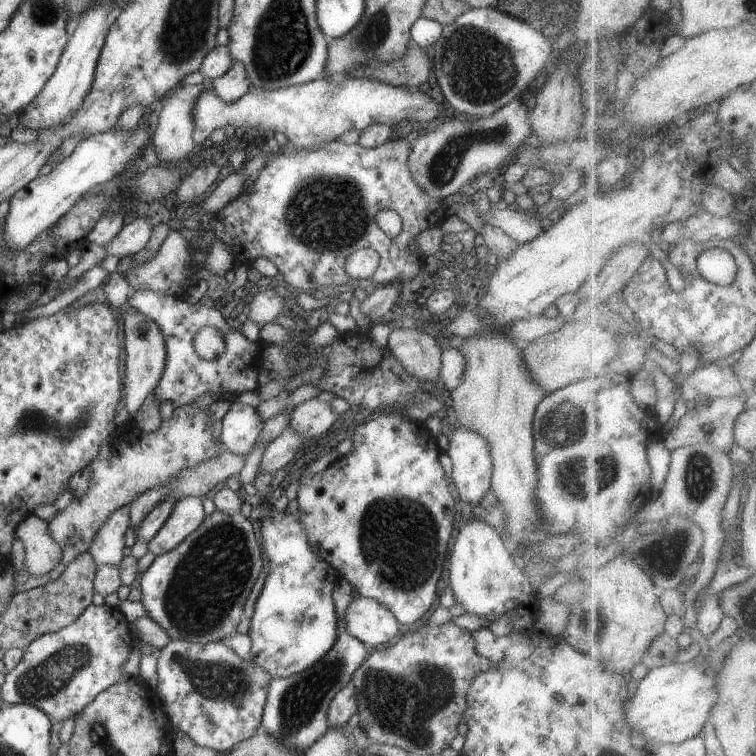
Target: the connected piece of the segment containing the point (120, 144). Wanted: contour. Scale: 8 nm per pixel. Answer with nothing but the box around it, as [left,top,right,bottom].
[3,126,149,255]

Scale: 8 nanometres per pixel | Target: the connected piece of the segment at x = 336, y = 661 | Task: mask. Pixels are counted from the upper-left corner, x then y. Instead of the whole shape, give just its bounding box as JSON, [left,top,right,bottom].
[261,579,370,755]

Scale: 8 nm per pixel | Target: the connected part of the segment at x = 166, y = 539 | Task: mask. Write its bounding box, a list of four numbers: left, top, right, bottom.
[147,497,206,556]

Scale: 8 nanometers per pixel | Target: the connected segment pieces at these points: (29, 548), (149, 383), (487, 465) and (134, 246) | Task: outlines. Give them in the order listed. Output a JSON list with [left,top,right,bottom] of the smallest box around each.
[[16,514,63,575],[123,310,167,420],[447,425,493,506],[103,214,152,259]]

